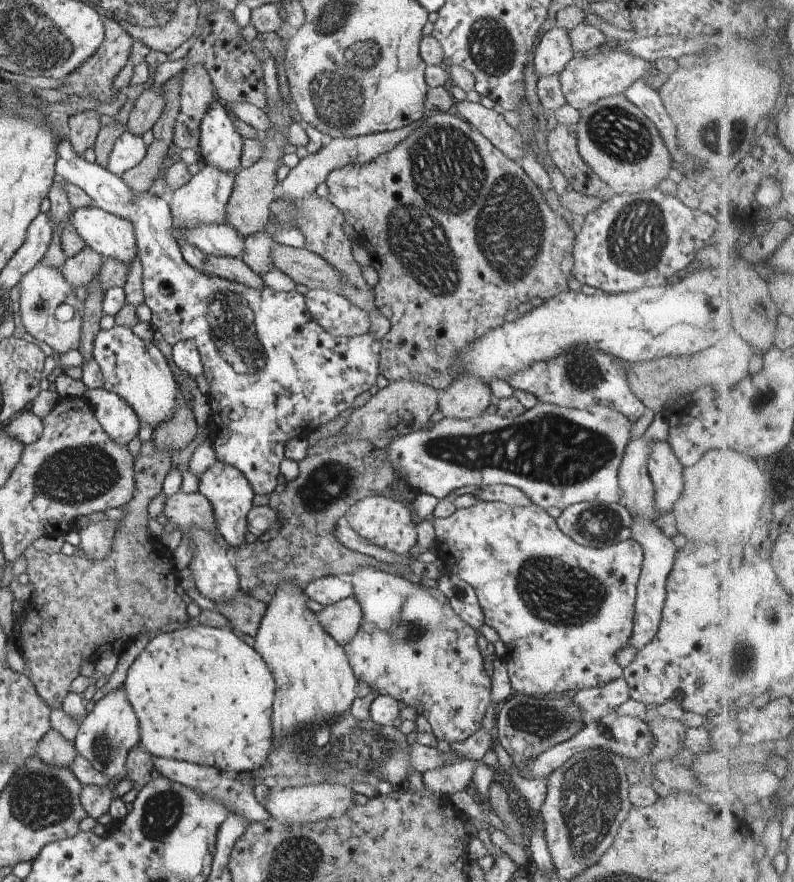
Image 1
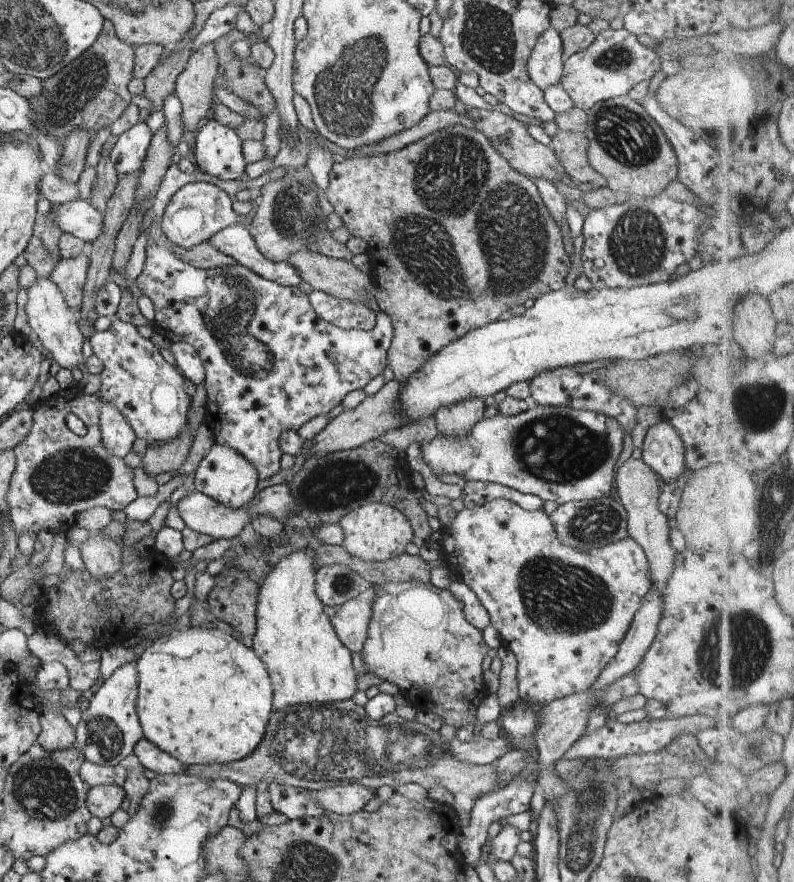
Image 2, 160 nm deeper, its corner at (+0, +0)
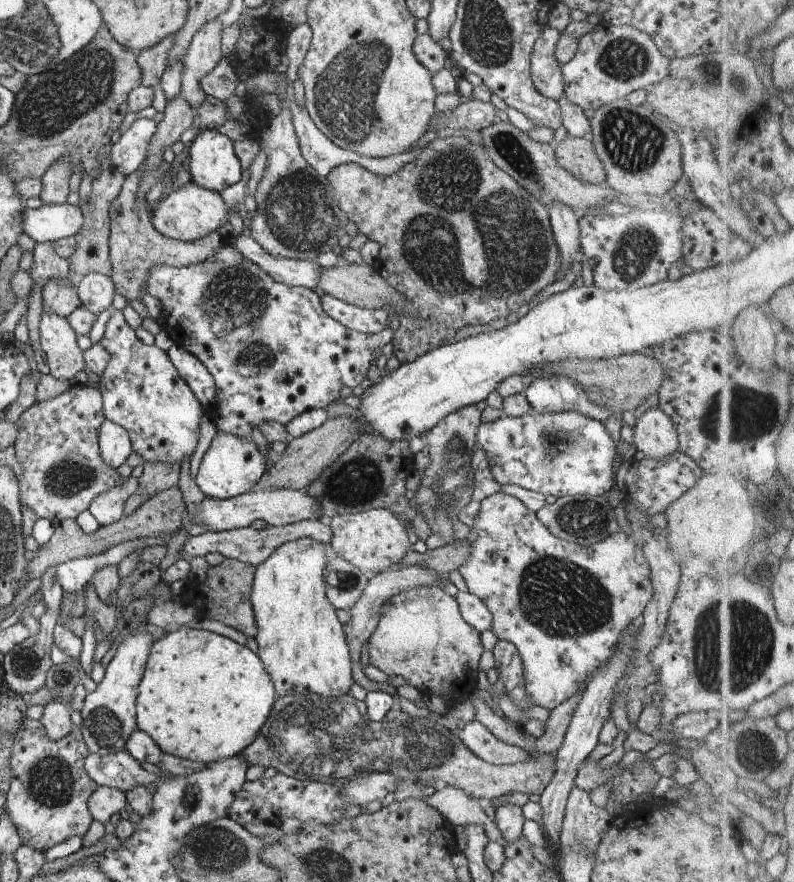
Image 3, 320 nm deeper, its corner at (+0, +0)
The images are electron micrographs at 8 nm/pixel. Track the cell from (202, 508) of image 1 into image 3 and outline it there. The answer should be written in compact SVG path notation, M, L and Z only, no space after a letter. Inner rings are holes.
M264 489L238 495L229 499L213 499L206 497L197 510L200 524L216 531L229 531L240 527L248 527L260 518L272 527L289 525L308 519L321 519L321 506L306 490Z

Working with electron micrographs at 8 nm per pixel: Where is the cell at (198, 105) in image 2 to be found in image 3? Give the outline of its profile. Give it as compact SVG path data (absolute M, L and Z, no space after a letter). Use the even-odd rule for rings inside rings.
M216 17L209 20L202 28L195 32L192 37L189 49L184 56L183 63L185 71L182 75L180 94L196 109L206 96L201 87L201 80L222 60L221 34L223 30L223 22Z

